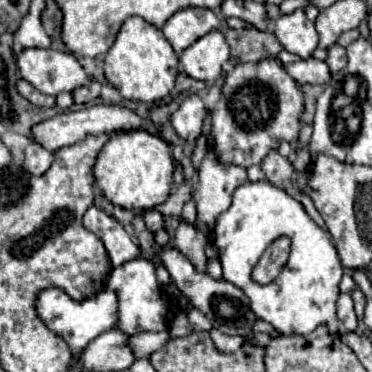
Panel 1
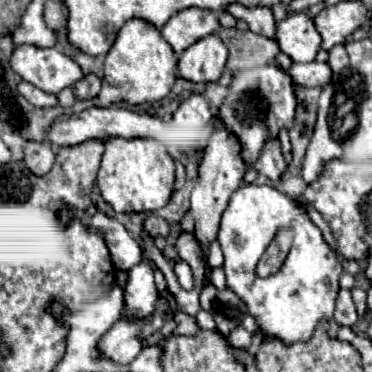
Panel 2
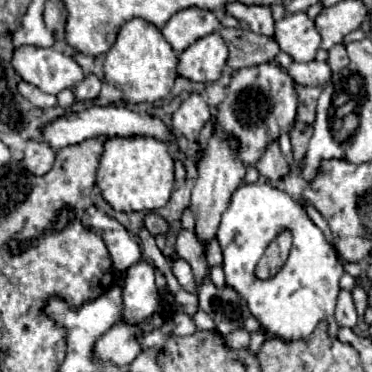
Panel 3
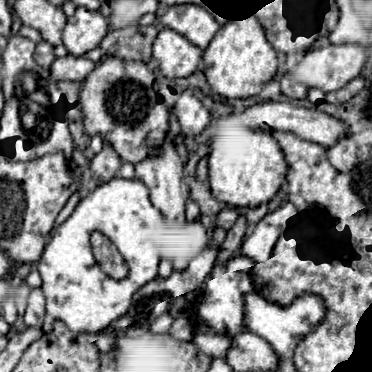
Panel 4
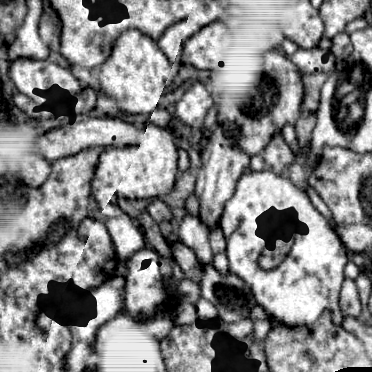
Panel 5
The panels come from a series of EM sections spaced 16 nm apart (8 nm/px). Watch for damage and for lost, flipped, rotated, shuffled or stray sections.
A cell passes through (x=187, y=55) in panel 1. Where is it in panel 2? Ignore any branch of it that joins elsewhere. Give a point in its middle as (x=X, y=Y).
(x=203, y=62)

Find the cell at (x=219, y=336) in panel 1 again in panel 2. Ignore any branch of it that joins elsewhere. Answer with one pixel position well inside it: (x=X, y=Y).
(x=240, y=339)

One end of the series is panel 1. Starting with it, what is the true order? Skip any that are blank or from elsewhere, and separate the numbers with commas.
1, 4, 5, 3, 2

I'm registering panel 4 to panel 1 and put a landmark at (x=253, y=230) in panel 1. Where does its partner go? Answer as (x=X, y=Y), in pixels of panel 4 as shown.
(x=127, y=227)

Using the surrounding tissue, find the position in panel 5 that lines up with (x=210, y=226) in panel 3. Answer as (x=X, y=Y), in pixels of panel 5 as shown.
(x=214, y=214)

